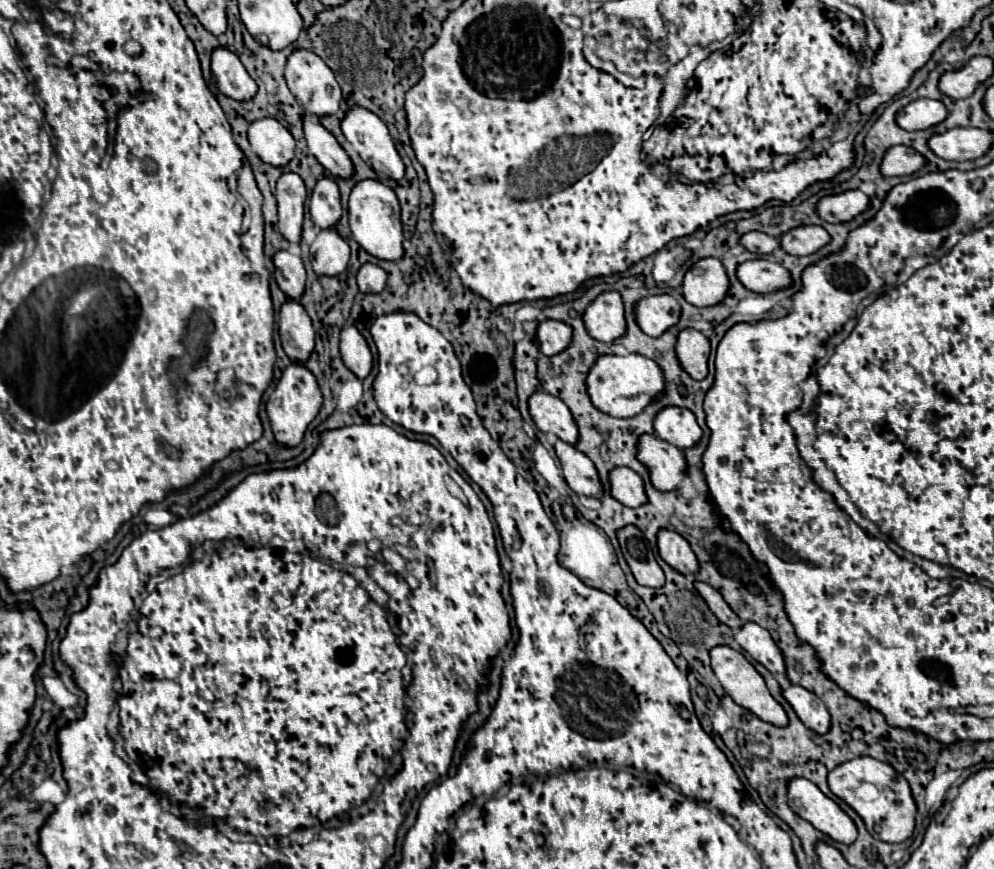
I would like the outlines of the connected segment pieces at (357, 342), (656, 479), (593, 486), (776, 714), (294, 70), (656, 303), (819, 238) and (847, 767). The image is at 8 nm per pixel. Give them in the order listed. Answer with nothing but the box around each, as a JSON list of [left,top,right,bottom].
[[340,321,372,379],[636,433,686,493],[554,439,602,499],[710,645,788,727],[284,49,342,117],[634,295,680,337],[780,225,830,255],[828,757,916,843]]

